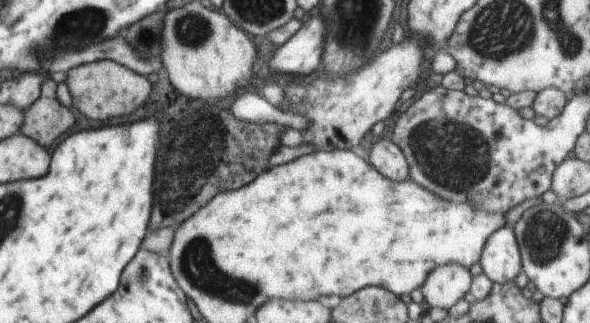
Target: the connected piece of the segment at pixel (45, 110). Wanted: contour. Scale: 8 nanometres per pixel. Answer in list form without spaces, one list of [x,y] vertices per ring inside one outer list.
[[[50,77],[41,86],[40,96],[25,111],[23,125],[19,134],[36,141],[41,147],[48,149],[62,134],[66,134],[74,126],[76,119],[70,108],[62,105],[56,97],[57,83]]]

